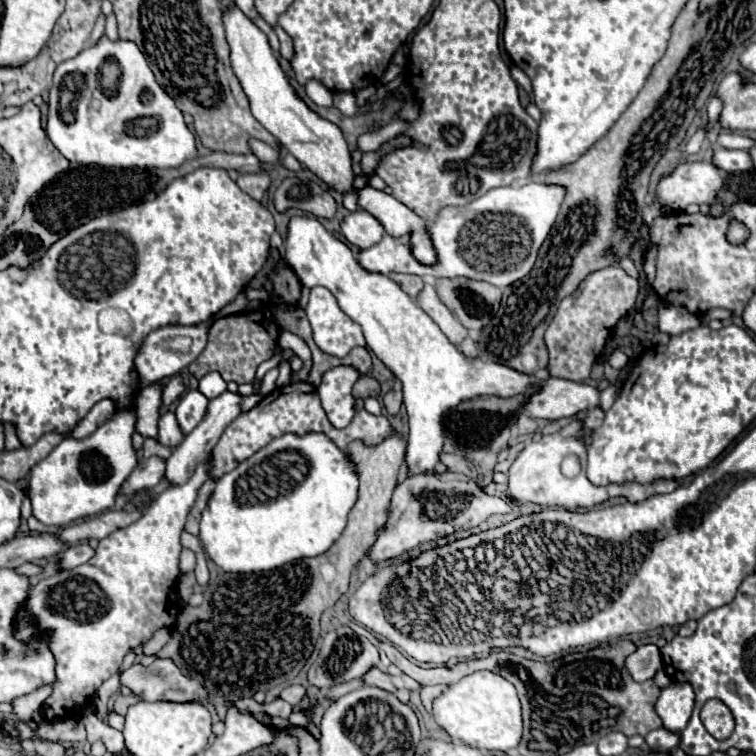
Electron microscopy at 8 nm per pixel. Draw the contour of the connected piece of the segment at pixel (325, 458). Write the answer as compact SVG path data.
M308 433L304 437L284 435L270 441L234 471L218 479L214 493L200 519L200 541L206 555L224 571L256 573L282 567L290 561L326 553L346 527L348 511L356 501L358 477L354 463L326 435Z

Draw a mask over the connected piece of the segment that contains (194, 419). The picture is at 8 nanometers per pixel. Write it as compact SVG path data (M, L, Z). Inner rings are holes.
M198 389L188 391L178 401L176 417L178 417L178 423L180 423L180 427L186 435L202 421L202 415L206 413L206 407L208 407L208 399Z

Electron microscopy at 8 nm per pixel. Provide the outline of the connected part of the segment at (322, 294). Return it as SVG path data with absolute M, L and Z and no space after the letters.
M317 286L310 289L306 317L314 331L316 345L334 357L346 357L354 347L366 347L358 323L340 307L330 291Z

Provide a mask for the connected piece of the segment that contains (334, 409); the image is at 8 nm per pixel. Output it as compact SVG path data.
M338 365L322 375L318 395L330 423L338 429L346 427L358 413L356 399L352 395L352 387L358 379L360 371L354 365Z

